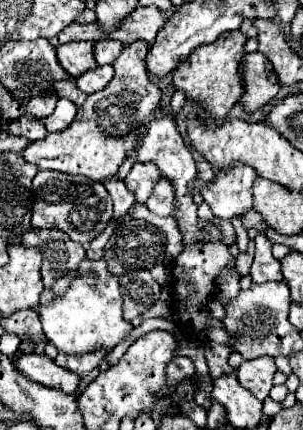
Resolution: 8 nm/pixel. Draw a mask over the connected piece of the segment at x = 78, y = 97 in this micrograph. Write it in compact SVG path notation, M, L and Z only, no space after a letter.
M71 77L71 79L63 79L61 83L57 83L57 95L59 97L67 97L69 101L73 101L75 105L81 105L85 99L87 99L87 95L83 93L83 91L79 91L79 87L75 85L75 77Z

